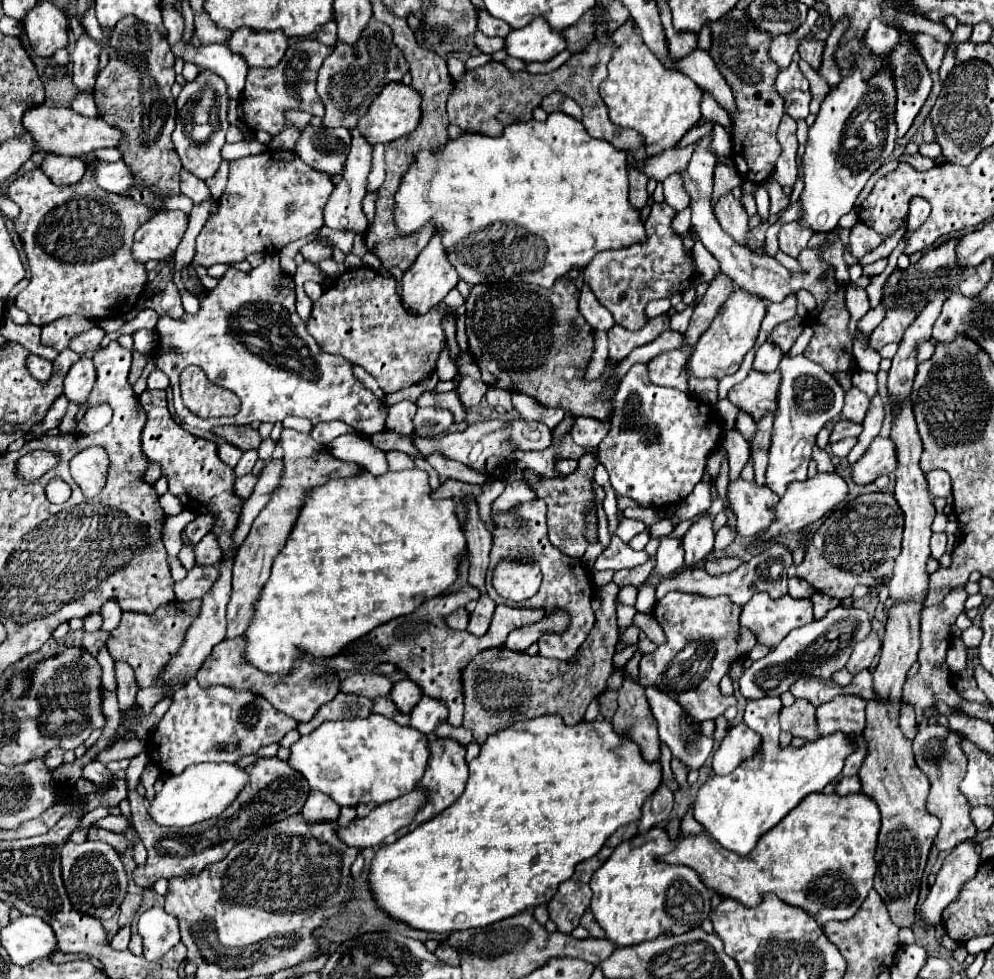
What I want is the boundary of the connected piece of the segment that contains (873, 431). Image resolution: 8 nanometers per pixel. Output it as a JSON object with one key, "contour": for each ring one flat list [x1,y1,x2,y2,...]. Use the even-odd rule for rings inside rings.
{"contour":[[877,394,877,398,873,400,873,406,869,408,869,414,867,414,865,420,863,420,863,432,861,432,861,436,859,436,859,442,857,442,857,446,855,446,855,448,849,452,849,456,847,456,849,464,855,464,857,458,867,452,869,444,873,442,873,438,879,436,879,430,881,430,881,424,883,424,883,416,885,416,885,412,883,412,883,402,881,402,881,396]]}

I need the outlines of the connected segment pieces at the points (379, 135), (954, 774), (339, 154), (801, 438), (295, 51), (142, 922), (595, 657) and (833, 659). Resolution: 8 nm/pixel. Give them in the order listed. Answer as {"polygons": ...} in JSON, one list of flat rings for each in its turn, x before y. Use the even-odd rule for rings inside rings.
{"polygons":[[[391,82,381,90,381,94,375,98,375,102,371,102,367,114,363,118,359,118,357,128,367,138,367,142,371,142,371,144,383,142,385,144,385,142,391,142,391,140,411,134,415,130,415,126,419,124,419,118,421,118,419,94,411,86,405,86,401,82]],[[943,724,921,728,913,742,913,752,915,752,917,766,925,772,925,776,931,782,931,790,927,796,927,810,929,810,929,814,933,814,941,820,941,828,937,832,935,846,939,850,951,850,957,844,961,844,977,834,973,822,969,818,971,806,965,802,963,794,959,792,959,782,963,780,963,774,967,772,967,758,959,746,959,734,949,730]],[[307,124,295,142,295,154,315,170,339,174,349,154,351,134,347,128,325,128]],[[785,354,779,364,779,372,781,372,781,384,777,394,777,410,771,434,765,486,769,486,775,494,783,496,789,482,807,480,807,464,813,456,815,438,827,422,831,422,841,414,845,392,837,384,837,380,823,370,823,366,807,360,803,354,793,358]],[[299,40,299,42,291,42,285,58,279,62,279,66,275,68,249,68,247,72,247,82,245,82,245,90,241,94,241,106,245,110,245,120,247,126,253,132,269,132,271,136,275,136,277,132,281,132,285,128,285,110,289,108,297,108,297,110,305,110,311,112,313,116,323,116,325,114,325,106,315,90,317,84,317,72,323,64,323,60,331,54,331,46,323,46,317,40]],[[149,908,139,918,139,934,143,936,145,958,157,960,179,942,177,918,165,908]],[[615,582,601,588,603,608,595,612,595,626,587,640,579,648,579,662,567,664,553,658,529,656,525,652,513,652,505,646,489,648,477,654,463,672,465,686,465,718,463,726,473,732,473,740,483,744,487,736,527,718,557,714,567,726,575,726,583,720,583,714,591,700,599,696,609,676,613,674,613,656,619,640,619,626,615,614,615,598,619,586]],[[837,606,825,618,793,630,765,658,753,662,749,670,745,670,743,676,739,678,739,692,745,700,763,696,781,696,801,676,801,672,821,678,831,678,835,670,845,668,853,646,867,634,869,634,869,616,865,610]]]}

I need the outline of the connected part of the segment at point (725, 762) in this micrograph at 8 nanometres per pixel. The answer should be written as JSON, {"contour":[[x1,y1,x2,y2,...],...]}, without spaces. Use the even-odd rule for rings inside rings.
{"contour":[[743,722,733,724,719,750,713,754,713,772,719,776,733,772,743,758,755,754,759,742,761,742,760,735,747,728]]}

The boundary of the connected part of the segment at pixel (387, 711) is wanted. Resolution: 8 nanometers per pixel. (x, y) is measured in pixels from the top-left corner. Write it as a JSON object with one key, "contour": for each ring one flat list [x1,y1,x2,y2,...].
{"contour":[[379,696,379,698,373,698,373,702,375,702,373,712,383,714,383,716,387,716,387,718,393,718,393,720,399,722,399,724,407,724,407,722,409,722,409,718,397,710,397,706,391,702,391,698]]}

